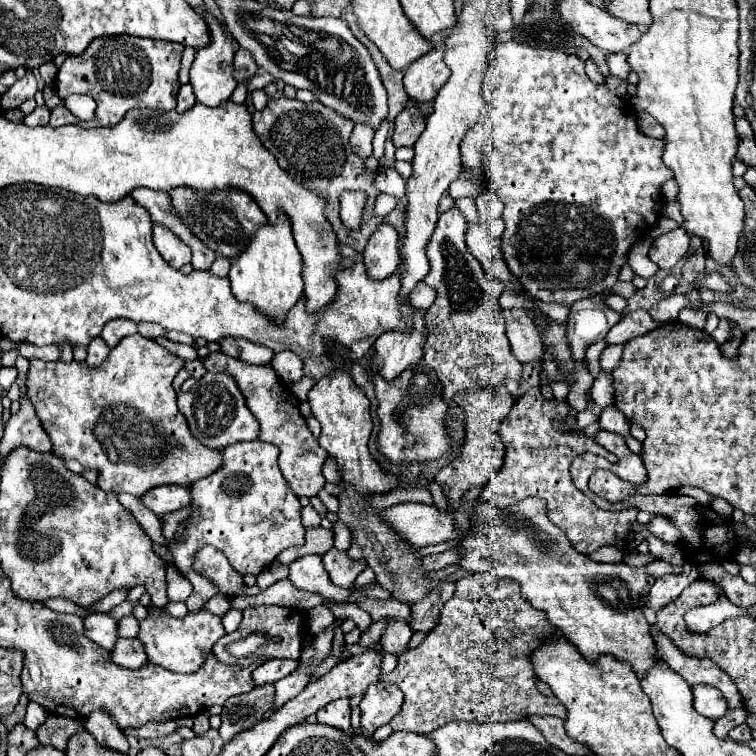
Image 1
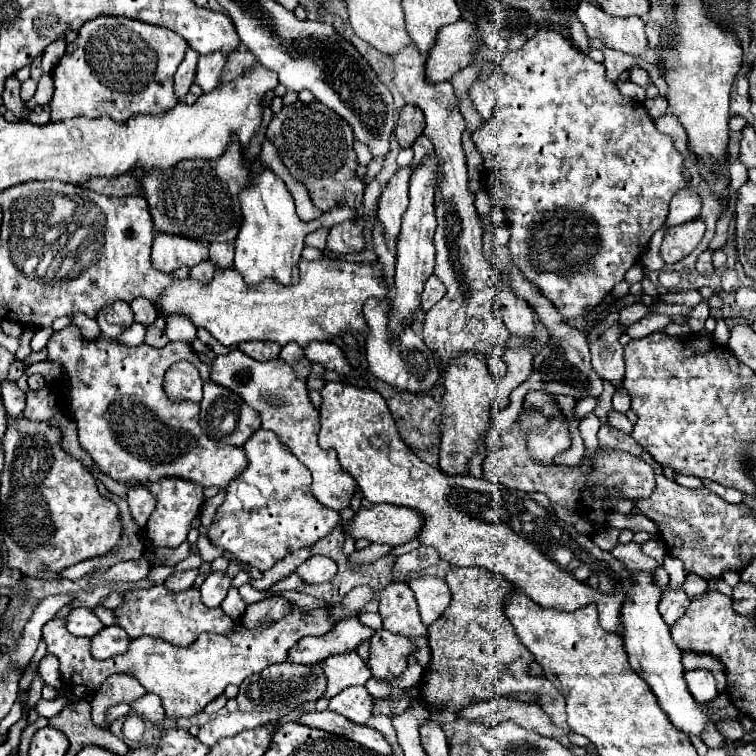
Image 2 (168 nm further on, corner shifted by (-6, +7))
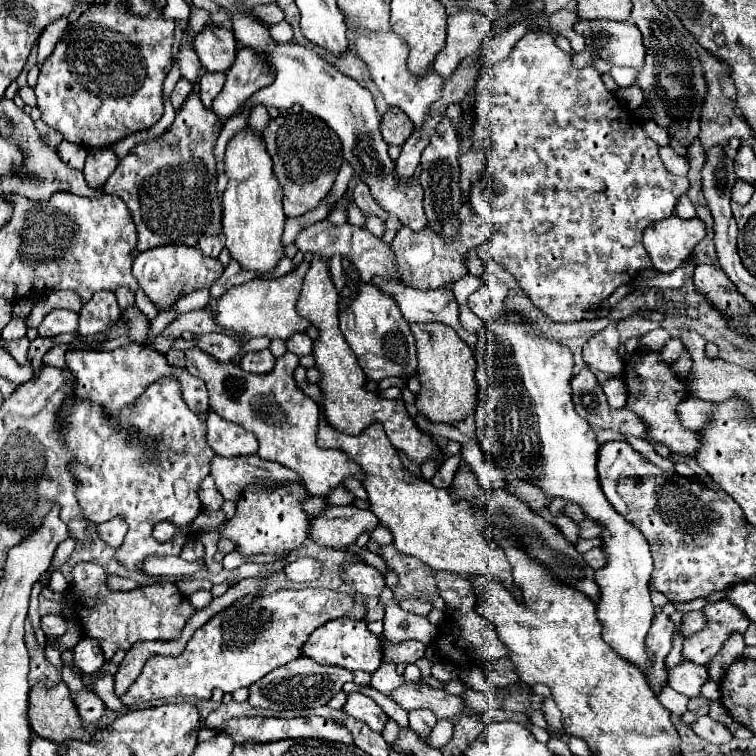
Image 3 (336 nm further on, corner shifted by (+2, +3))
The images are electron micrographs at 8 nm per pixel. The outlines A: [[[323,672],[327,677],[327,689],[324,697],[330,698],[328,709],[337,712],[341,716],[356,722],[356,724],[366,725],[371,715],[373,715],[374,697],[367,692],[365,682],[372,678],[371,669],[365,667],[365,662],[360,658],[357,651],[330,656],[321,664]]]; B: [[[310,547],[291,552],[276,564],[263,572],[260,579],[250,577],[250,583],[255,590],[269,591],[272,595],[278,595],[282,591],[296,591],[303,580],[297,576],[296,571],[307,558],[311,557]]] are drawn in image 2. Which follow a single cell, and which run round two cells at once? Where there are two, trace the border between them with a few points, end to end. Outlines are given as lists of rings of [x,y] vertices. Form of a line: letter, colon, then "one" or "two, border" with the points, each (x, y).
A: two, border (363, 685), (347, 686), (330, 699)
B: two, border (295, 573), (293, 572), (277, 581), (267, 590)

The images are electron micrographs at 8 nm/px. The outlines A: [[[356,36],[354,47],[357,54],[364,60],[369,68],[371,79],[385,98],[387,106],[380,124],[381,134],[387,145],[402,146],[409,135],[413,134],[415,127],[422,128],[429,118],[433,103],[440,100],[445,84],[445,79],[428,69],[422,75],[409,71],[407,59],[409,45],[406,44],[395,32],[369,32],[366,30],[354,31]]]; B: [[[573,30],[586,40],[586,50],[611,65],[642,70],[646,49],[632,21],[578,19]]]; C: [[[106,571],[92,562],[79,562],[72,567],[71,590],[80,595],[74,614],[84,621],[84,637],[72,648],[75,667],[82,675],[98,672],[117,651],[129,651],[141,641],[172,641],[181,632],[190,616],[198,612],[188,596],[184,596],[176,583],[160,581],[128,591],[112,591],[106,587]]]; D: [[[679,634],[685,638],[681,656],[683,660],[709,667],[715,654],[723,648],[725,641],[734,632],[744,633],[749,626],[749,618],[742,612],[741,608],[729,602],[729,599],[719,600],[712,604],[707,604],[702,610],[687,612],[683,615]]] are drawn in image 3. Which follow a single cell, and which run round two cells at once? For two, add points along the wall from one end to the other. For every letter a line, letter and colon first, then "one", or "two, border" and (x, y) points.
A: two, border (387, 106), (396, 105), (415, 126)
B: one
C: two, border (84, 636), (93, 637), (97, 641), (105, 661)
D: two, border (704, 609), (703, 614), (707, 624), (697, 633), (693, 633), (685, 639)

